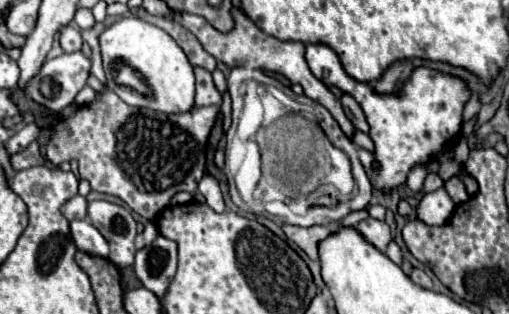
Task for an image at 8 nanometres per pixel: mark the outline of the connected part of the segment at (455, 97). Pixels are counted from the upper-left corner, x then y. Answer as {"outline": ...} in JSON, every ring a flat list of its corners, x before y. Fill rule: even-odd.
{"outline":[[306,45,306,61,308,61,308,67,310,71,320,77,320,81,324,81,326,85,334,85,338,87,340,91,352,95,358,105,362,107,366,119,368,119,368,125,370,125,370,139,374,141,374,153,366,151,366,149,360,149,360,161,368,173,368,179,372,183,372,187,384,195,390,195,396,187,404,185,406,179,408,179,408,173,416,167,416,165,426,165,430,161,434,161,436,155,442,155,446,151,450,151,454,147,454,139,458,141,458,135,462,133,462,111,464,111,464,105,468,103,470,99,470,89,468,89,468,83,462,79,462,77,454,77,454,75,448,75,448,73,442,73,442,71,436,71,436,69,430,69,430,67,416,67,412,71,412,75,408,77,408,81,402,85,400,91,396,93,376,93,368,83,360,83,360,81,354,81,342,67,338,55,328,47,328,45],[372,161,378,161,380,163,380,173,374,175,372,173,372,167,370,163]]}

